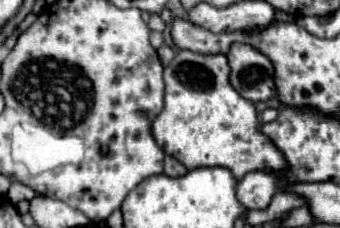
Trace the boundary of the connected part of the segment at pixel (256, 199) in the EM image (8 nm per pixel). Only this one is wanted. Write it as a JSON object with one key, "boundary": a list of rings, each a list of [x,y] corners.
{"boundary":[[[248,173],[238,181],[238,199],[246,209],[266,209],[276,193],[276,179],[270,173]]]}

